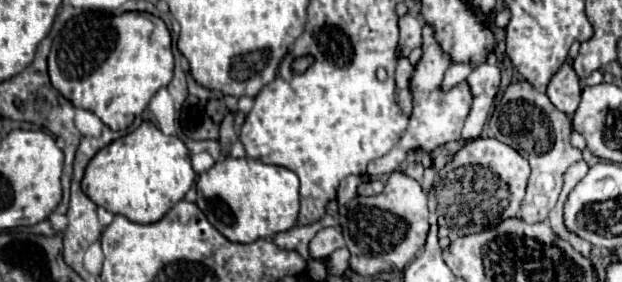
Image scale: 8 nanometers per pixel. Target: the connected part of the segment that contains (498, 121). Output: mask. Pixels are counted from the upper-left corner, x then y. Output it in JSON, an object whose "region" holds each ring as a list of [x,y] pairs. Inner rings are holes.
{"region":[[[516,81],[516,83],[508,85],[506,93],[498,101],[498,105],[488,121],[488,127],[490,127],[492,137],[496,137],[502,143],[520,151],[532,167],[532,175],[528,181],[526,197],[522,201],[520,217],[526,223],[546,221],[548,213],[552,211],[552,207],[558,201],[564,171],[572,163],[582,159],[582,151],[574,149],[570,145],[570,131],[572,131],[570,117],[564,115],[562,111],[558,111],[550,103],[548,95],[538,93],[528,81]]]}

